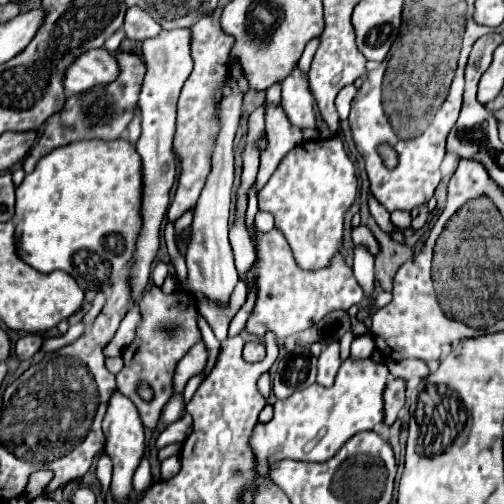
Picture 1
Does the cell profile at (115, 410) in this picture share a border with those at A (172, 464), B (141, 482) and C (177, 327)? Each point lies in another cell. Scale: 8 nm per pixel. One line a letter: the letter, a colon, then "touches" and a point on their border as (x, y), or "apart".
A: apart
B: touches (134, 471)
C: touches (134, 405)

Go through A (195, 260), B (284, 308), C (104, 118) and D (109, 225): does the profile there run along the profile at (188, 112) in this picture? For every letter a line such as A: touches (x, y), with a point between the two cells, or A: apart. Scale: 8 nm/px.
A: touches (213, 141)
B: apart
C: apart
D: apart

